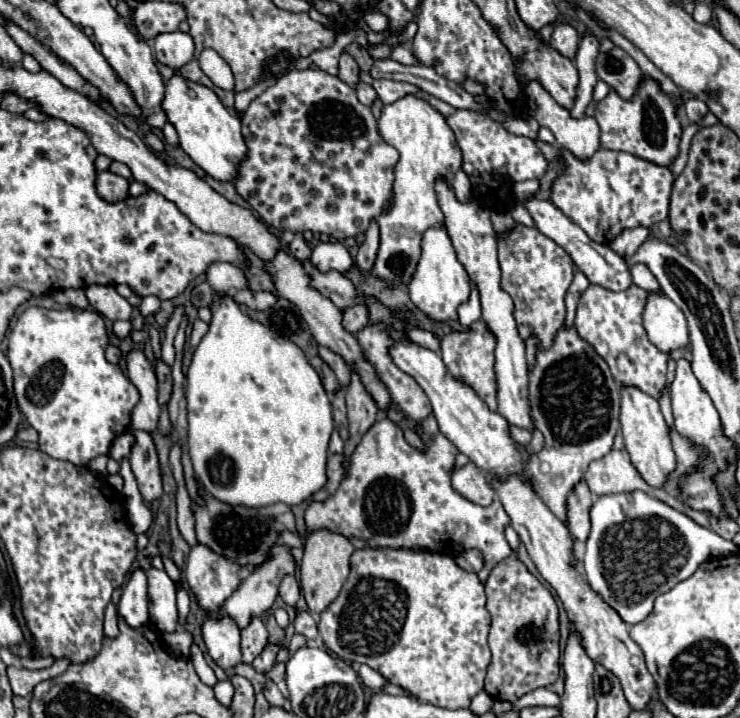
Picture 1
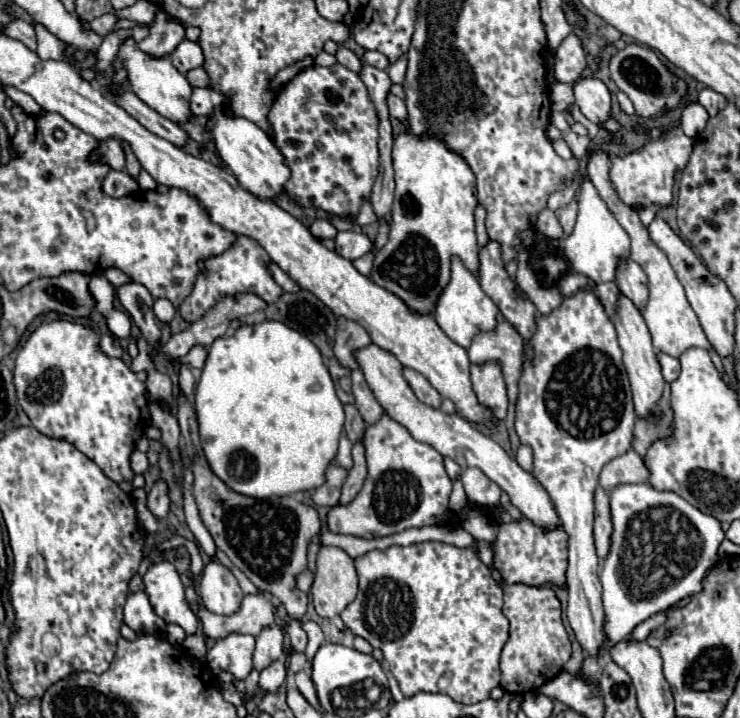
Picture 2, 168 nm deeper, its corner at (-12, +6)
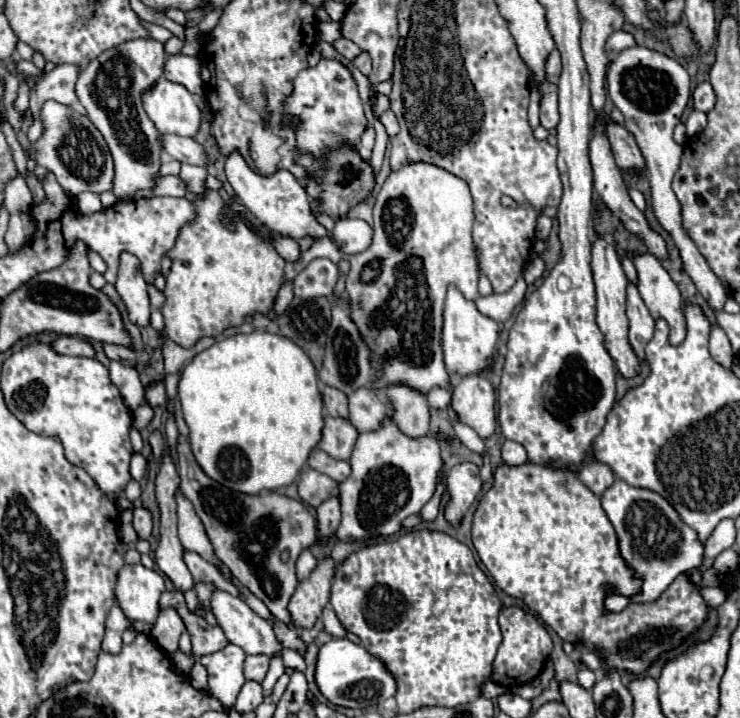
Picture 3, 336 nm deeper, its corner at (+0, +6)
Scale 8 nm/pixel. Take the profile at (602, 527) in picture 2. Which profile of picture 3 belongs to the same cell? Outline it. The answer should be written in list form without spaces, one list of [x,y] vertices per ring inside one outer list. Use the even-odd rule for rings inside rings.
[[[526,462],[526,464],[520,464],[520,466],[498,466],[496,472],[494,472],[494,484],[492,488],[480,498],[478,502],[478,508],[474,512],[474,524],[472,524],[472,542],[474,542],[474,548],[478,550],[478,556],[482,560],[482,564],[488,568],[488,572],[492,574],[492,578],[496,580],[496,584],[512,598],[518,598],[522,600],[530,610],[538,612],[538,616],[562,638],[562,640],[568,640],[576,646],[576,650],[584,650],[584,648],[592,648],[592,650],[600,650],[602,652],[602,666],[606,668],[606,672],[626,672],[630,676],[642,676],[658,658],[662,652],[670,652],[674,650],[676,646],[684,644],[686,638],[690,638],[696,630],[702,628],[702,624],[706,622],[708,618],[708,604],[704,602],[702,594],[700,594],[700,588],[696,584],[692,584],[692,580],[686,576],[686,574],[680,574],[666,590],[664,594],[660,596],[660,600],[654,600],[654,602],[644,602],[644,604],[628,604],[622,612],[608,612],[604,608],[604,598],[606,598],[606,586],[612,588],[612,592],[620,594],[620,596],[634,596],[642,590],[642,578],[636,578],[634,576],[634,570],[626,564],[626,560],[620,556],[620,548],[618,548],[618,536],[616,536],[616,530],[612,526],[612,522],[608,520],[604,508],[600,506],[600,498],[596,494],[592,494],[592,490],[588,490],[580,478],[568,470],[568,468],[552,468],[552,466],[536,466],[532,462]]]

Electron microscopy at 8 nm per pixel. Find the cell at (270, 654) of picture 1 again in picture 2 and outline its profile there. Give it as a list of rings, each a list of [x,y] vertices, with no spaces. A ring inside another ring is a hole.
[[[274,660],[268,668],[260,672],[260,682],[258,686],[266,692],[276,692],[278,686],[286,680],[286,666],[282,660]]]

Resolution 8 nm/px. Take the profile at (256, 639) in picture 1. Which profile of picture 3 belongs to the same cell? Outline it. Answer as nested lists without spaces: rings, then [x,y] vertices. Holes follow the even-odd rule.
[[[246,656],[246,662],[244,662],[246,680],[262,682],[268,672],[268,664],[270,664],[268,656]]]

